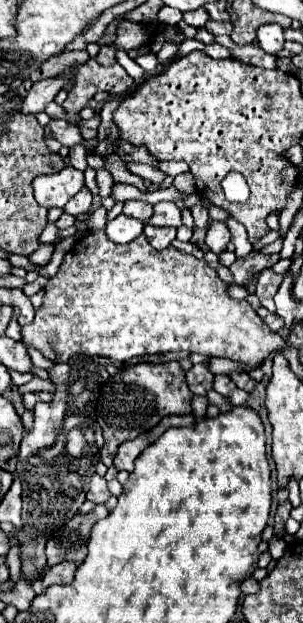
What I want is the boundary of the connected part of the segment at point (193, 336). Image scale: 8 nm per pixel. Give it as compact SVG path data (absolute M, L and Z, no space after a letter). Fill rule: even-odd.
M104 230L88 232L64 256L58 274L48 280L44 290L44 302L36 312L34 322L22 326L20 332L26 346L40 350L52 362L66 362L74 354L106 356L126 362L142 354L184 350L238 360L248 368L254 368L286 346L282 336L272 332L246 300L228 296L226 284L220 282L216 272L210 270L204 260L184 254L174 246L160 252L152 248L144 236L128 244L114 244Z

